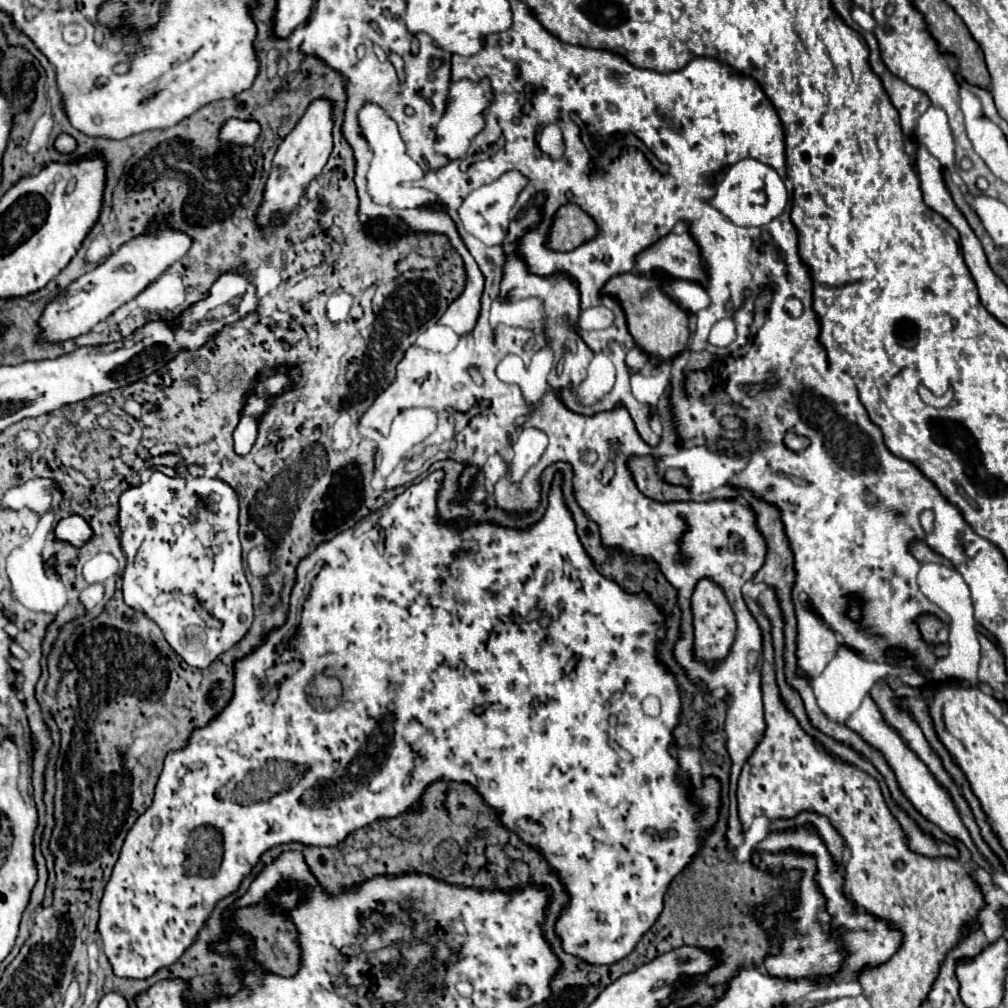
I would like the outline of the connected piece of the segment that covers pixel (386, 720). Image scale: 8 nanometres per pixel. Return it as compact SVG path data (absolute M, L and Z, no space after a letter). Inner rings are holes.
M441 471L431 473L421 483L411 485L405 493L383 505L379 511L371 513L355 527L339 533L333 541L319 545L307 559L303 559L299 563L297 583L303 583L303 577L309 575L315 575L315 579L311 583L309 597L303 603L301 623L297 631L291 635L289 641L287 639L277 641L275 633L269 633L265 643L259 645L259 649L239 659L235 663L235 693L225 711L217 715L207 727L195 729L185 749L167 753L163 771L155 787L153 805L131 827L123 843L121 855L113 867L111 879L105 887L105 895L101 899L99 933L103 939L103 951L117 977L147 979L155 975L159 969L171 967L197 941L197 933L203 929L215 905L241 887L241 881L251 873L251 869L261 861L261 855L267 853L269 849L283 843L339 845L339 841L343 841L347 833L353 833L363 825L371 825L371 821L379 821L383 817L399 817L399 813L407 813L407 809L411 809L411 805L419 801L419 793L423 793L423 789L427 789L431 781L467 781L469 785L475 785L475 789L483 793L483 801L487 801L487 805L491 805L491 809L499 813L499 821L503 821L507 829L515 829L515 835L525 845L535 845L535 849L543 849L543 857L547 857L547 863L551 865L551 869L555 869L559 883L565 887L569 895L569 903L561 909L561 915L555 921L555 933L561 937L565 953L571 953L577 959L587 961L591 965L617 963L633 951L641 935L659 917L663 909L663 895L671 879L697 853L701 845L699 835L701 831L709 829L715 823L719 809L717 779L713 777L705 779L703 787L693 793L693 799L689 799L689 793L675 781L677 757L671 731L679 721L681 701L675 677L669 675L655 657L657 641L665 635L663 613L649 601L645 593L639 595L625 593L623 589L619 589L617 583L607 581L597 573L589 555L579 543L575 523L563 503L559 475L555 475L555 483L549 493L547 513L537 525L533 525L527 531L501 529L487 523L475 527L439 523L435 503L441 479L443 479ZM291 661L297 663L293 675L281 679L283 685L277 685L273 701L271 699L265 701L265 691L257 687L257 681L275 663ZM321 671L337 677L343 685L343 695L335 709L317 711L309 703L307 683ZM647 695L657 695L661 699L661 715L647 717L643 713L641 703ZM199 825L215 829L215 837L219 837L219 865L223 861L221 873L219 865L215 865L215 849L211 849L207 833L195 833L195 837L191 837L191 845L187 845L187 869L183 869L185 841L189 839L189 833Z

